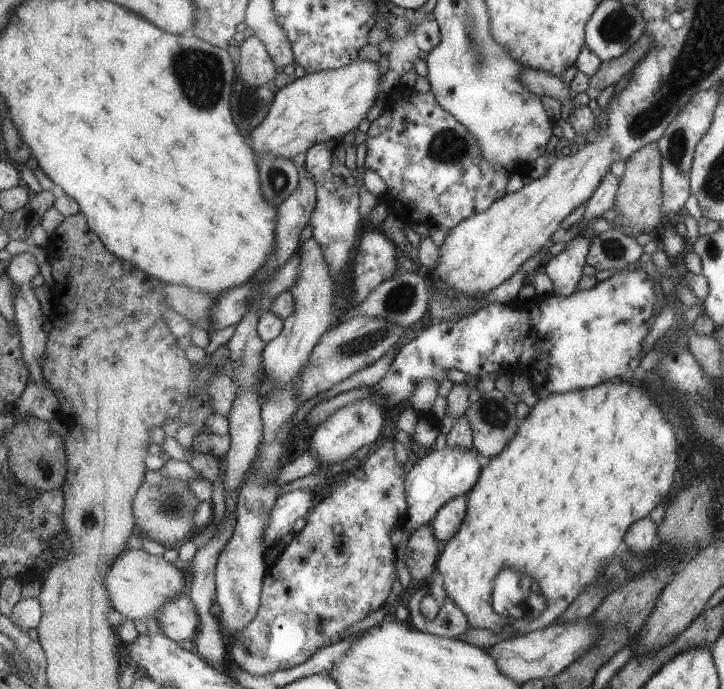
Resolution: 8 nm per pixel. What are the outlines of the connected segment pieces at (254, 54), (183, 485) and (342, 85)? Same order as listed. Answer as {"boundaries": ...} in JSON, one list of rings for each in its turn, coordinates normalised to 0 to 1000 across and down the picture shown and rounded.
{"boundaries":[[[[348,52],[334,61],[331,68],[333,87],[329,96],[333,116],[354,129],[367,122],[376,123],[383,110],[383,97],[365,64],[354,52]]],[[[221,684],[206,685],[206,688],[199,694],[199,704],[188,720],[188,762],[191,769],[198,771],[210,785],[229,797],[236,795],[243,792],[247,785],[262,779],[271,768],[268,747],[278,729],[262,711],[258,698],[238,695]]],[[[489,87],[470,100],[424,106],[403,122],[380,129],[381,139],[367,173],[345,194],[354,226],[374,222],[406,231],[438,208],[474,202],[507,171],[525,132],[525,102],[511,87]]]]}

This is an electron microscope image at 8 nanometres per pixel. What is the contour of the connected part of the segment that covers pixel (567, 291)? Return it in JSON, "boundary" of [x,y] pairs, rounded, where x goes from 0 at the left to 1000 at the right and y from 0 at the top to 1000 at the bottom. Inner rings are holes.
{"boundary":[[[800,340],[796,347],[783,354],[782,363],[765,372],[754,383],[751,396],[760,402],[765,414],[762,424],[771,431],[787,431],[798,422],[798,411],[811,383],[814,364],[815,353]]]}

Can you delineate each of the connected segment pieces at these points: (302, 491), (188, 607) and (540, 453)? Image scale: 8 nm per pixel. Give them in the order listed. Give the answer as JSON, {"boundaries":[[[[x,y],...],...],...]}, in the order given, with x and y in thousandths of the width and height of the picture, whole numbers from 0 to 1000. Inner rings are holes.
{"boundaries":[[[[412,708],[385,720],[384,730],[374,742],[374,759],[369,765],[366,791],[373,795],[380,784],[391,775],[403,772],[402,766],[413,752],[421,752],[432,733],[435,716],[425,708]]],[[[251,862],[231,875],[217,893],[221,917],[243,933],[268,929],[275,917],[275,885],[261,864]]],[[[859,550],[855,557],[838,556],[837,553],[823,562],[782,570],[747,570],[746,581],[732,597],[731,604],[727,610],[721,608],[713,634],[699,647],[695,656],[678,666],[677,675],[667,681],[666,689],[662,692],[662,701],[656,704],[652,713],[646,714],[644,753],[638,758],[630,776],[617,785],[610,804],[604,811],[602,827],[608,830],[613,840],[612,852],[616,856],[617,866],[638,885],[652,913],[673,913],[691,919],[703,910],[710,914],[713,923],[718,923],[762,907],[789,881],[794,869],[815,848],[823,843],[823,839],[833,835],[836,826],[849,810],[854,795],[862,790],[859,784],[865,784],[862,775],[870,766],[870,761],[876,761],[878,755],[895,749],[903,740],[903,734],[909,734],[920,723],[920,717],[928,708],[928,697],[931,697],[931,688],[934,688],[934,679],[936,679],[934,650],[936,650],[936,644],[934,644],[934,636],[931,636],[931,624],[920,612],[912,592],[887,566],[873,563],[867,554],[862,554]],[[696,824],[707,824],[718,833],[729,833],[746,848],[747,862],[756,871],[756,880],[738,898],[710,898],[709,896],[696,896],[682,890],[678,877],[681,843]]]]}

